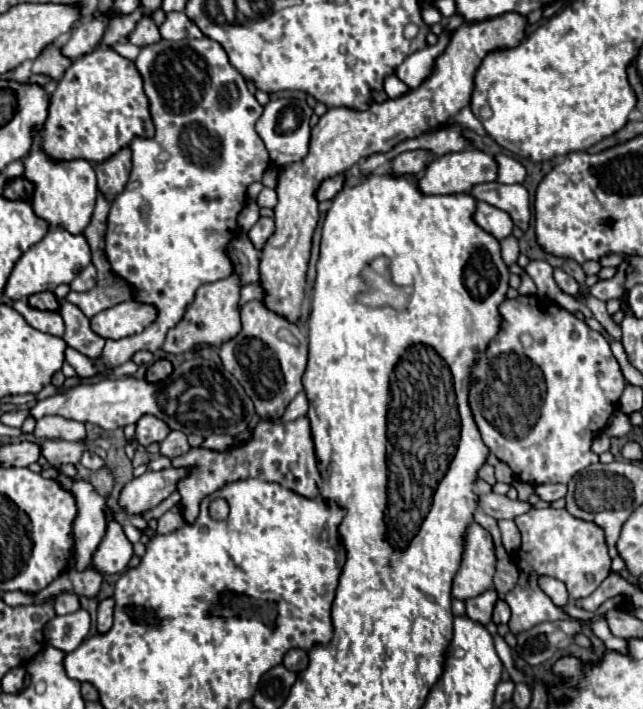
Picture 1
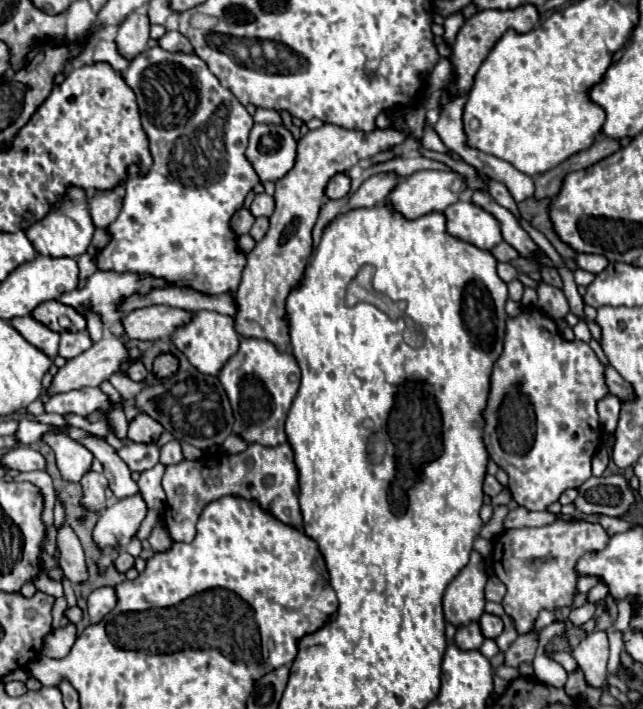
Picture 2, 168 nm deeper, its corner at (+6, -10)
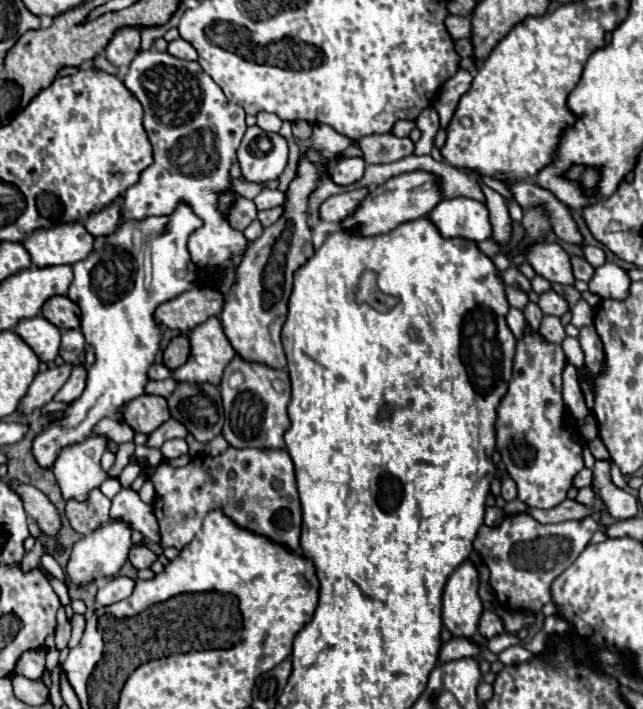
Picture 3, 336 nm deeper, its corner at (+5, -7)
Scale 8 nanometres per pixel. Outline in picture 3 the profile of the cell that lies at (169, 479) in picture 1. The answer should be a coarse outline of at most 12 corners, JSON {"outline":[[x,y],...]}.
{"outline":[[113,520],[73,546],[67,576],[87,584],[125,564],[131,528]]}

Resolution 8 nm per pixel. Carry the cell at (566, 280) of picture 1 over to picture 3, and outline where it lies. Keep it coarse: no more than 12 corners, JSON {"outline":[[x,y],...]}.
{"outline":[[555,290],[539,294],[543,314],[563,316],[569,304]]}

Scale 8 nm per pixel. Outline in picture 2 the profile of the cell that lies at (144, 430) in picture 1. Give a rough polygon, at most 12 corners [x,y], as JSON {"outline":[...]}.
{"outline":[[146,413],[128,427],[134,443],[154,443],[164,427]]}

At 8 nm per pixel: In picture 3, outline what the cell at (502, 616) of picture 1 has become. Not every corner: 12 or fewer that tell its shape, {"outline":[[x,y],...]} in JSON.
{"outline":[[485,610],[479,620],[479,634],[483,638],[503,634],[501,618]]}

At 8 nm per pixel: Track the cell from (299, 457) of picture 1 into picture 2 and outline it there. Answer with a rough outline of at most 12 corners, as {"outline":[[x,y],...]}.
{"outline":[[288,443],[166,467],[162,523],[192,541],[224,495],[302,531]]}

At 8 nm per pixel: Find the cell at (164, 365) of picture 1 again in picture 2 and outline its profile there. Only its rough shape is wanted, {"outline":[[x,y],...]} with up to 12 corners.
{"outline":[[172,353],[154,359],[154,375],[170,377],[178,371],[178,359]]}

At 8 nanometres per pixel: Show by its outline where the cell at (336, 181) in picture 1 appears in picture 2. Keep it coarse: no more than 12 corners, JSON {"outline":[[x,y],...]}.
{"outline":[[338,173],[326,187],[326,197],[342,199],[350,191],[350,177]]}

